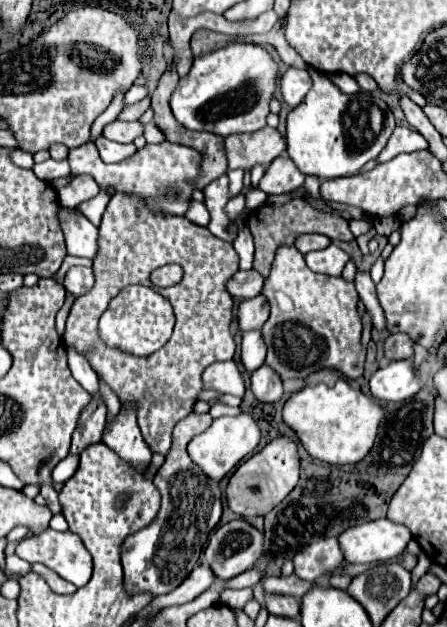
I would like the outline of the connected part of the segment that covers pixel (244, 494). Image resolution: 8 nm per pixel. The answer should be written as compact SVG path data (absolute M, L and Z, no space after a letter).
M276 437L262 451L254 453L248 461L244 461L230 477L226 487L228 507L240 517L266 515L280 501L284 501L284 497L296 487L298 473L300 473L300 459L298 459L296 443L288 437Z

